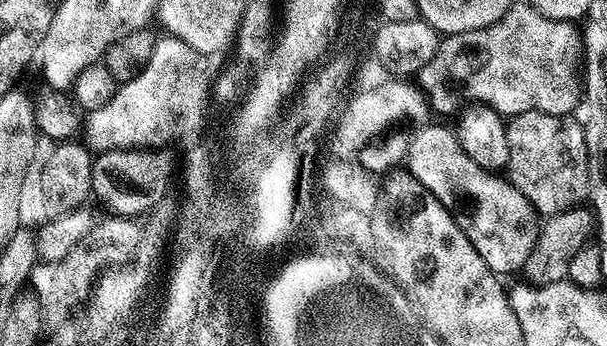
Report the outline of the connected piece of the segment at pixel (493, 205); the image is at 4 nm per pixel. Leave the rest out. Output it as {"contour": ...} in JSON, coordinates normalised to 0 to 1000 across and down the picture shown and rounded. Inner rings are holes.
{"contour":[[[702,353],[684,367],[666,439],[667,483],[702,540],[703,555],[730,581],[756,578],[774,621],[771,671],[784,734],[814,786],[832,792],[865,777],[870,734],[886,697],[890,624],[873,578],[832,506],[806,497],[778,468],[758,422],[750,373]]]}

